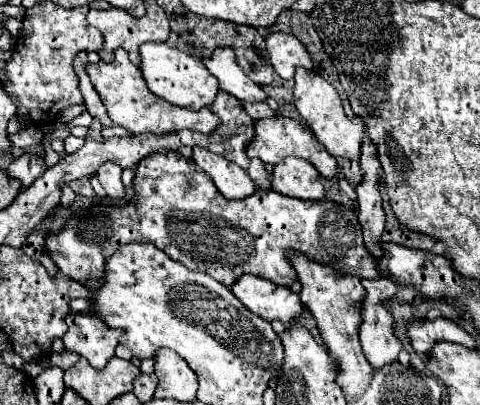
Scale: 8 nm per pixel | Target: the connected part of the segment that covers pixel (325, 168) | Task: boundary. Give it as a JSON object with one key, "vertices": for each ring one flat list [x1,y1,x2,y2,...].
{"vertices":[[277,116,277,118,255,120,255,136,245,152,249,158,259,158,265,164,277,164,287,156,297,156,297,158,309,160,319,170,319,174,325,178,331,178,337,172,337,160,323,150,323,146,317,142,315,134,309,130,307,124,293,120,293,118]]}

